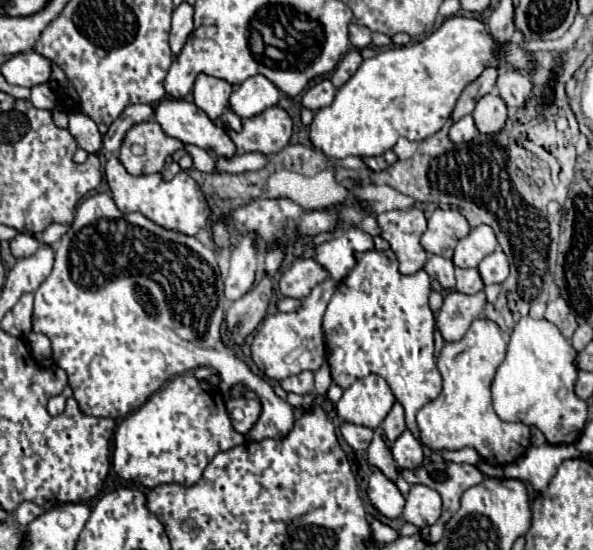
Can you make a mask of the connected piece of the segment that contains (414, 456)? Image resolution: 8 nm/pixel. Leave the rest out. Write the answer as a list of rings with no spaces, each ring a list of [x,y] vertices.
[[[405,429],[393,443],[391,453],[401,469],[417,469],[423,461],[423,447],[421,443],[411,435],[409,429]]]

